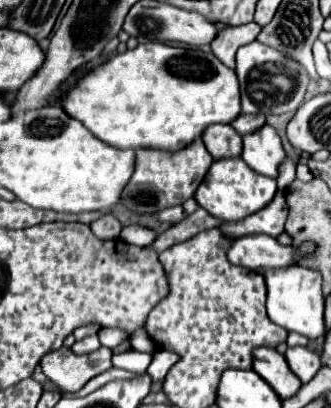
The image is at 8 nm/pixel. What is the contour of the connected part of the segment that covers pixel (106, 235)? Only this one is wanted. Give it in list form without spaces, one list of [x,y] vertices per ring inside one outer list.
[[[105,216],[105,218],[101,218],[101,220],[95,220],[95,222],[91,224],[93,234],[97,234],[97,236],[103,238],[103,240],[113,240],[113,238],[117,238],[117,236],[119,236],[119,226],[117,226],[115,222],[111,222],[111,218],[113,218],[113,216]]]

